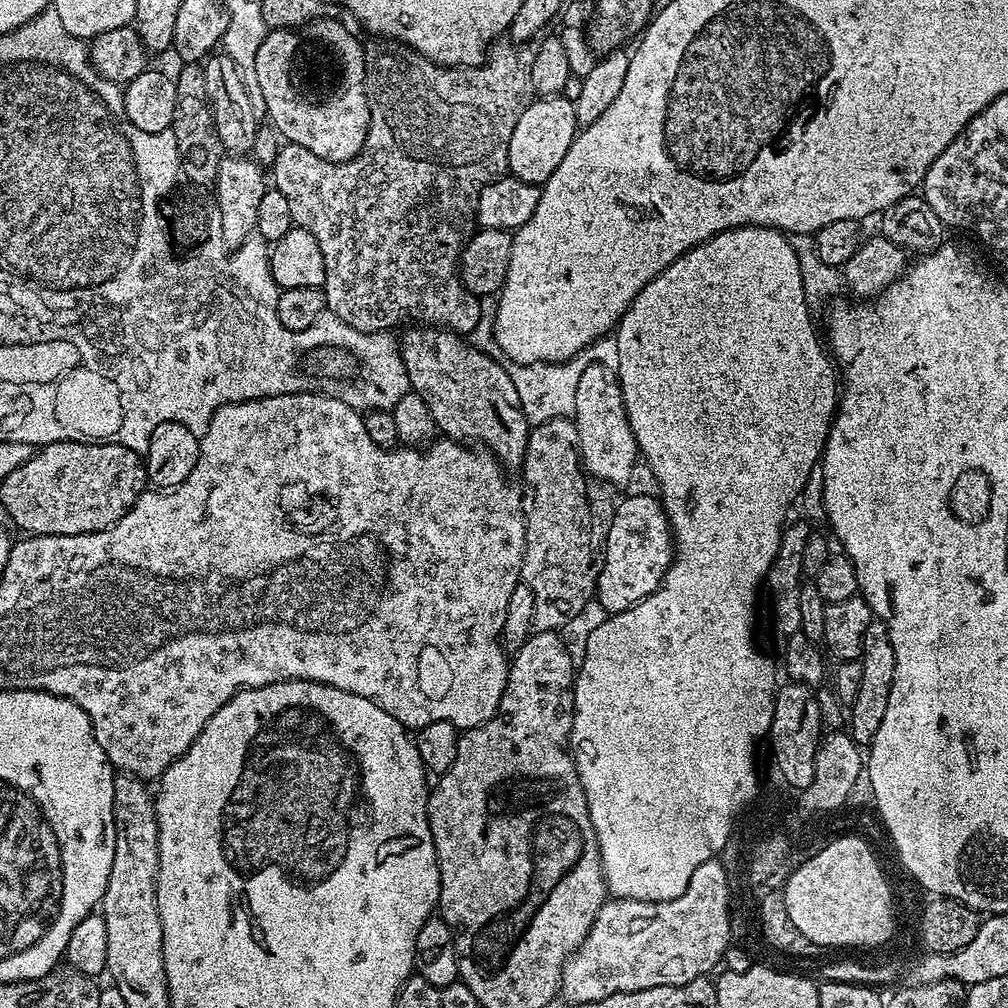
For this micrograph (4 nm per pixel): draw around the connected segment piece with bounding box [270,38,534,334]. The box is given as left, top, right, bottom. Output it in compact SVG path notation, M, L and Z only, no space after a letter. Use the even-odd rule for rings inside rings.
M372 38L369 41L364 44L364 89L370 106L370 122L366 142L360 153L352 160L331 164L329 160L318 158L318 154L310 154L306 146L281 143L277 150L277 158L270 167L271 183L286 198L286 206L290 206L293 225L314 234L326 266L324 303L327 311L342 318L346 326L354 326L354 330L359 332L382 332L395 329L394 326L399 320L409 316L412 319L409 321L419 322L424 326L446 328L457 334L469 334L468 332L472 331L475 333L481 327L480 300L474 293L466 290L460 278L460 253L466 243L468 223L473 223L481 190L485 184L499 180L508 172L510 134L514 134L514 126L522 110L526 110L526 106L534 99L528 64L525 57L523 60L516 53L517 45L504 38L497 39L489 47L484 63L476 65L475 68L442 68L398 40Z

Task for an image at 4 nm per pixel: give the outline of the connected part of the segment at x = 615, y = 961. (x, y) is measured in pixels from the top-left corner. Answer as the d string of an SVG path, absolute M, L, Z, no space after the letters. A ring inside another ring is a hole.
M703 863L695 871L690 878L688 885L682 890L682 894L671 898L659 898L656 902L649 900L622 900L619 898L609 899L598 910L598 914L594 918L594 922L590 926L590 930L586 934L586 938L580 943L580 947L568 957L564 964L563 970L560 971L560 991L561 997L572 1003L572 1006L578 1006L582 1002L594 1002L602 998L610 998L610 994L618 994L619 992L633 992L634 990L650 990L654 986L682 986L691 980L698 980L709 975L715 964L719 965L724 959L724 951L730 946L728 940L732 936L732 920L728 917L728 898L730 892L724 887L723 872L717 868L716 864Z

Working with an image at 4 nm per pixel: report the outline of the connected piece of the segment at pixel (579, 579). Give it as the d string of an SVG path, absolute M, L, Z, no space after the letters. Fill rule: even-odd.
M559 416L535 425L529 431L526 454L522 465L524 484L524 553L520 566L520 580L530 586L534 594L532 626L538 632L554 632L566 626L582 606L596 594L597 561L592 561L592 532L588 529L588 484L580 463L578 430L571 419Z

